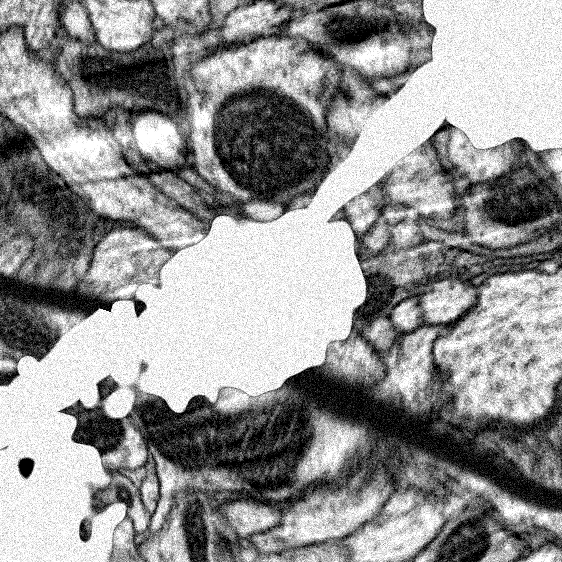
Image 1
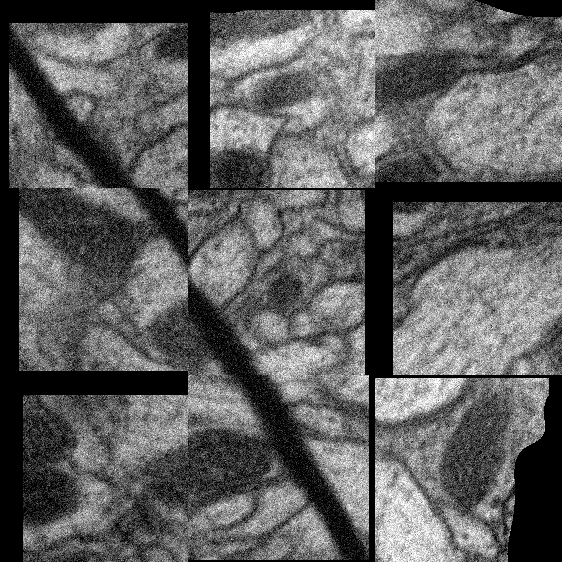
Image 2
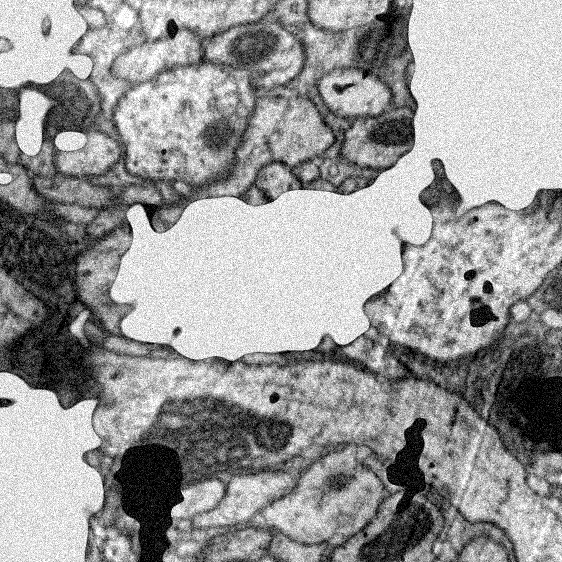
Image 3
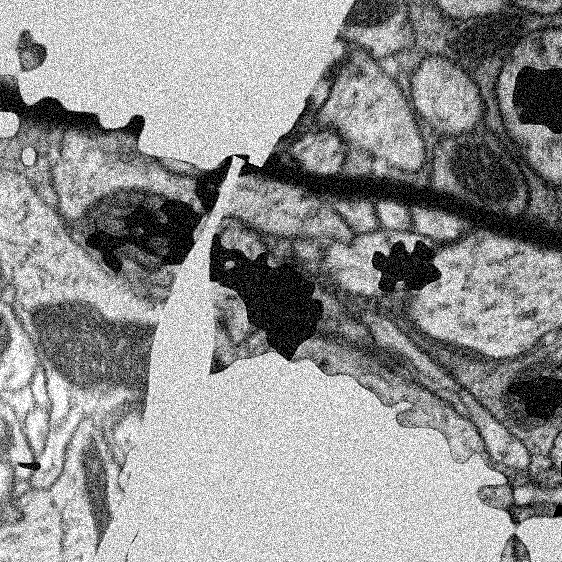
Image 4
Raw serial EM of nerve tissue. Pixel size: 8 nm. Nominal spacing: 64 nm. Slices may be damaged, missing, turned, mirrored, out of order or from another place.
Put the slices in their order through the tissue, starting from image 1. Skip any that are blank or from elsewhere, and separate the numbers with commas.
1, 4, 2, 3

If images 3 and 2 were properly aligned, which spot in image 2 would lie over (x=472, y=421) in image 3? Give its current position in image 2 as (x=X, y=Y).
(x=408, y=487)

